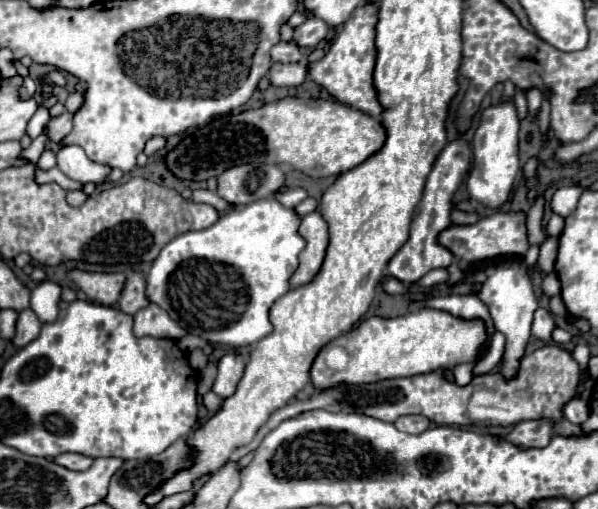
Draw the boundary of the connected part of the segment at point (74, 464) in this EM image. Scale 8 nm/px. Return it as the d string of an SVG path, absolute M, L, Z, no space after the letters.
M59 454L55 460L59 466L65 466L69 470L87 470L93 464L93 458L83 456L83 454Z

